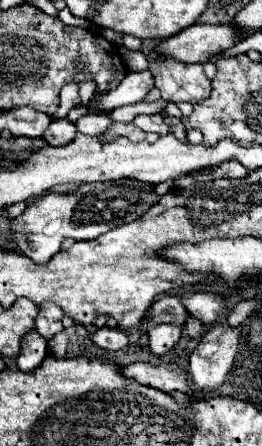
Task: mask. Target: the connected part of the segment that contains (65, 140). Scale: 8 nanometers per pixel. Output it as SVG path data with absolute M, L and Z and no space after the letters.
M60 119L60 121L52 121L50 127L42 133L42 139L52 145L52 147L62 147L68 145L76 135L76 125L70 123L68 119Z

